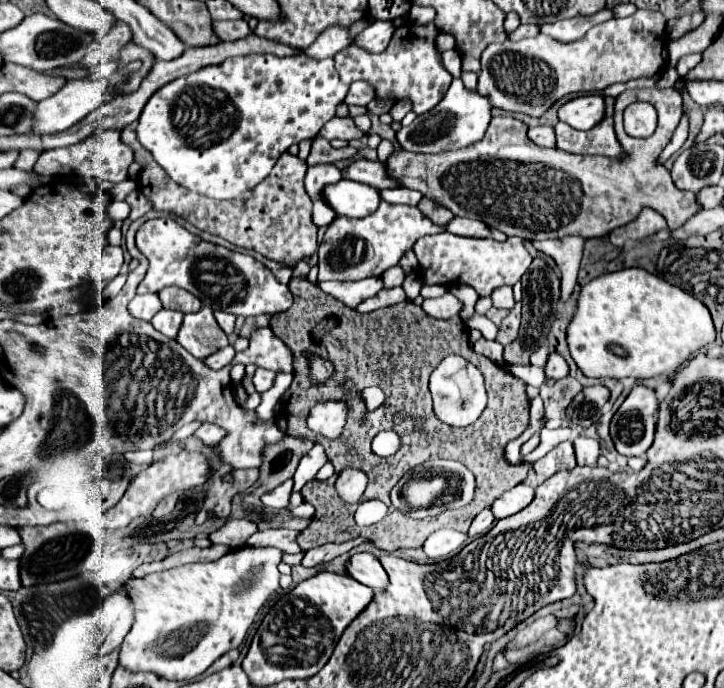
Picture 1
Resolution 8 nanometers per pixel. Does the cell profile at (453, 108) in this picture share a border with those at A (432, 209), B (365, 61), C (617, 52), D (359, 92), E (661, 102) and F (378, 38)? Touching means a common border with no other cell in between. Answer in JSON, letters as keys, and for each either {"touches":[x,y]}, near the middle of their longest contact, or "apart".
{"A":"apart","B":{"touches":[439,101]},"C":{"touches":[485,96]},"D":"apart","E":{"touches":[448,150]},"F":"apart"}

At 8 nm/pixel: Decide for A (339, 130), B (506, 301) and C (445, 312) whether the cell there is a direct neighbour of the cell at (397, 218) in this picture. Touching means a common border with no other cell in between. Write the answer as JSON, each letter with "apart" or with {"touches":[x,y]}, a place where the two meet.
{"A":"apart","B":"apart","C":"apart"}

